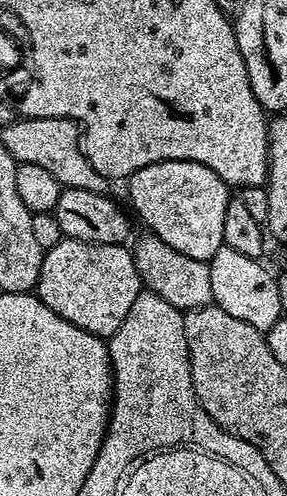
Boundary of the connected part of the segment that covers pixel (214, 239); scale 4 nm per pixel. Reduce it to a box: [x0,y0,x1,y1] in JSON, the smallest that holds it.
[129,160,232,262]

